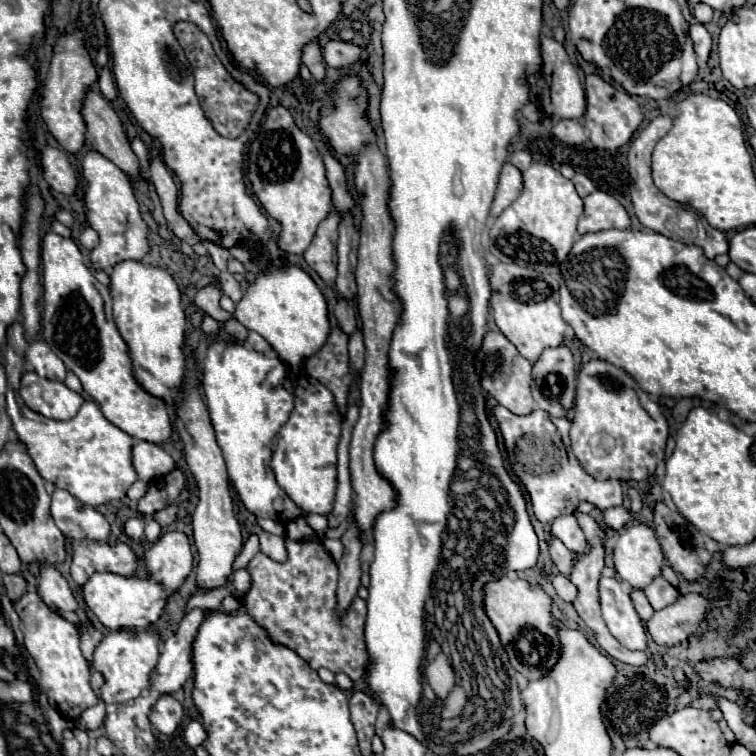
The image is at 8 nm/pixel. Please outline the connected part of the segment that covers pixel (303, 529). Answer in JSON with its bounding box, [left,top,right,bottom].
[286,516,314,542]

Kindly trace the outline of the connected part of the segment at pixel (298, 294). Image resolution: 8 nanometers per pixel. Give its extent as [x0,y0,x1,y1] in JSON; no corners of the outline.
[236,264,330,370]

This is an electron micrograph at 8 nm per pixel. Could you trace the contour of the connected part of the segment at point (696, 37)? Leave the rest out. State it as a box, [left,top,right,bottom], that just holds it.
[690,24,712,60]

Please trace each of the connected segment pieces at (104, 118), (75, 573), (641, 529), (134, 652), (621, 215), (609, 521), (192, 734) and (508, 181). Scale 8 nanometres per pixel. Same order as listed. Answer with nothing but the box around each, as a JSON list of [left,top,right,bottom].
[[82,90,140,176],[72,540,136,588],[614,524,664,590],[94,630,160,704],[578,190,630,234],[602,506,632,530],[178,720,206,748],[492,162,522,216]]

